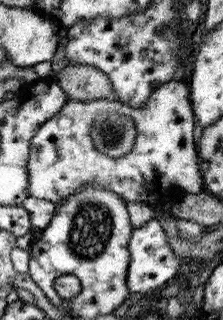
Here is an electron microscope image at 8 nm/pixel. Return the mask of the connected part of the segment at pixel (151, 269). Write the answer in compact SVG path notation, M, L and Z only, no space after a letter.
M154 217L132 233L132 273L127 273L127 285L132 285L132 293L151 295L174 277L182 258L169 246L163 225Z

